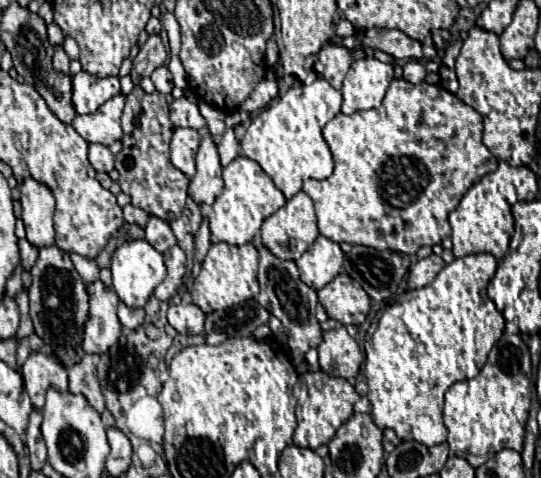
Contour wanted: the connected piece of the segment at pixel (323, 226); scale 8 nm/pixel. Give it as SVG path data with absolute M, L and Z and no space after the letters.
M392 80L390 88L386 92L386 98L384 98L384 102L382 102L382 106L378 110L376 108L362 110L362 112L354 112L352 116L346 116L346 114L340 112L324 126L322 136L324 136L326 144L330 146L330 152L332 152L332 158L334 158L334 172L326 180L306 180L304 186L302 186L302 190L314 202L314 210L316 210L316 218L318 218L318 230L328 240L348 242L348 244L362 244L362 246L378 248L378 250L394 250L394 252L404 252L404 254L416 254L418 248L422 248L422 246L440 244L444 238L450 236L448 214L458 206L458 200L462 200L462 196L466 194L470 184L474 184L482 176L494 172L494 168L498 166L498 160L482 144L482 118L480 118L480 114L474 108L462 104L446 88L432 86L432 84L426 84L426 82L416 86L416 84L410 84L406 80Z

